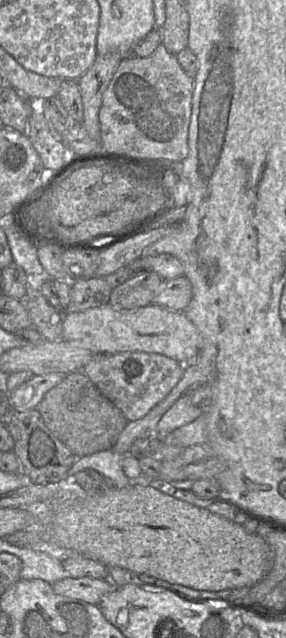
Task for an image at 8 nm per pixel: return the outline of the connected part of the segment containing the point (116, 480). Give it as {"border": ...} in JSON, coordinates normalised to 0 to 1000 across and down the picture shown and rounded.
{"border":[[[367,705],[308,715],[269,716],[227,752],[252,752],[262,743],[280,738],[325,735],[367,749],[381,763],[437,763],[451,755],[427,730],[437,715],[395,705]]]}

